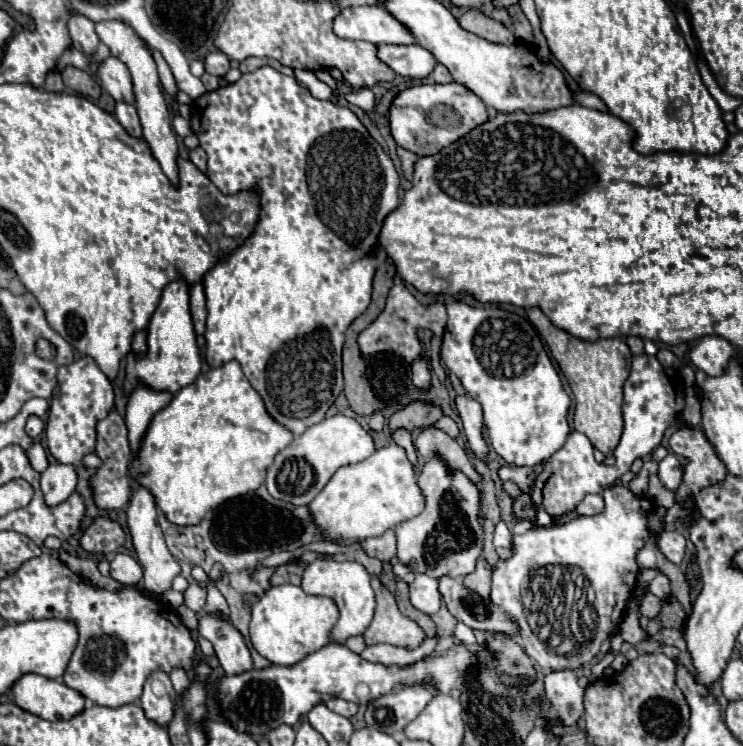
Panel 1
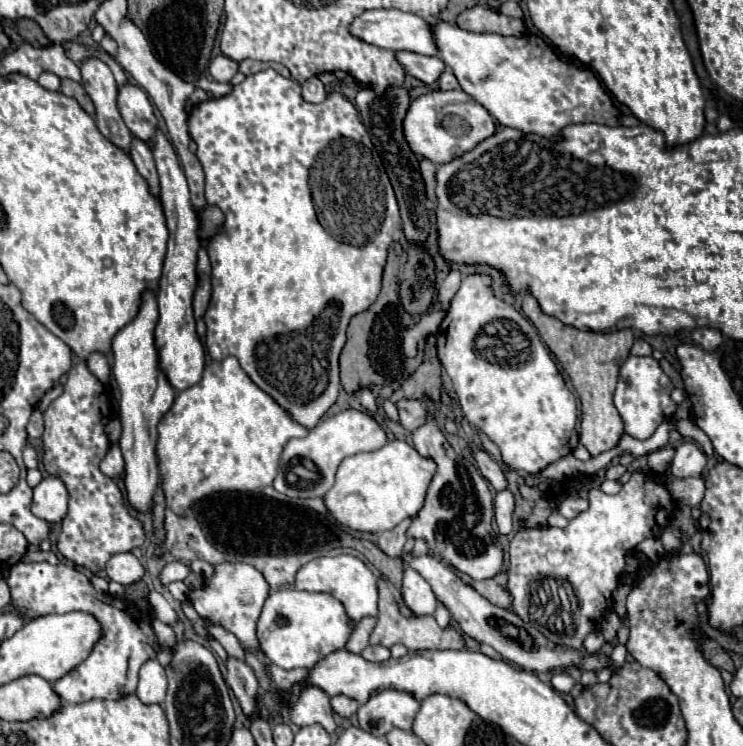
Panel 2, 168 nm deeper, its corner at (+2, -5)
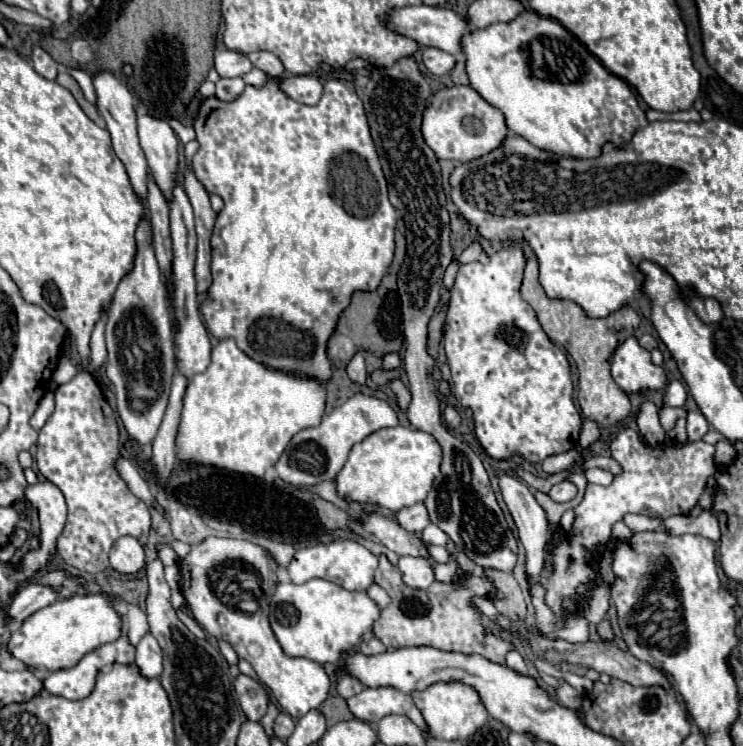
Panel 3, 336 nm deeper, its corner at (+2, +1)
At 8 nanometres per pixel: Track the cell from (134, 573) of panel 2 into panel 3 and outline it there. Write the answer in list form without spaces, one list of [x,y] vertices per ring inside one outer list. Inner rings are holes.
[[[129,535],[117,539],[109,551],[109,561],[117,573],[137,573],[145,567],[143,545]]]

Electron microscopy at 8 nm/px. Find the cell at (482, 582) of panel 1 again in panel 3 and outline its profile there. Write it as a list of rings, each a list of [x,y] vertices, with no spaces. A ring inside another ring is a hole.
[[[459,549],[455,551],[455,561],[459,563],[459,567],[465,573],[475,575],[475,577],[487,577],[491,581],[491,585],[495,587],[491,601],[501,615],[509,617],[511,621],[525,619],[527,597],[511,573],[503,573],[503,571],[495,571],[495,569],[483,569],[483,567],[471,563],[471,559],[467,559],[467,555],[463,555],[463,551],[459,551]]]

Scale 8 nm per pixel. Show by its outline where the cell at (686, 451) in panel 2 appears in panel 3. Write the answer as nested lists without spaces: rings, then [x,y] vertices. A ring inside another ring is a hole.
[[[689,411],[687,415],[687,441],[701,441],[709,431],[707,419],[699,411]]]

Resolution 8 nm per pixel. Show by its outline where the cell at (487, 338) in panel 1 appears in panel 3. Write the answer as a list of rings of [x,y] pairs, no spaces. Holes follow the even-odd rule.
[[[509,247],[509,249],[501,249],[499,253],[495,253],[489,263],[467,263],[459,267],[455,285],[451,289],[451,299],[447,305],[447,319],[443,325],[443,341],[445,341],[445,353],[447,353],[447,363],[451,367],[451,375],[453,375],[453,393],[455,399],[463,405],[469,407],[473,411],[473,419],[475,419],[475,435],[479,439],[479,443],[485,447],[485,451],[493,457],[493,459],[501,459],[501,457],[509,457],[511,453],[519,453],[523,459],[527,459],[529,463],[541,463],[543,459],[547,459],[549,455],[557,455],[557,453],[565,453],[569,449],[573,449],[577,445],[577,437],[581,431],[581,415],[573,403],[573,383],[571,383],[571,367],[567,361],[567,355],[561,347],[557,347],[541,329],[535,311],[521,299],[519,295],[519,285],[521,285],[521,275],[523,275],[523,267],[525,267],[525,257],[523,251],[519,247]]]

